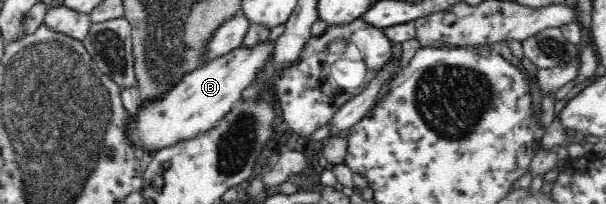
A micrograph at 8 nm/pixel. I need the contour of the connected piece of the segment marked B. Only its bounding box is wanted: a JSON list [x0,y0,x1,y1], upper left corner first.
[125,41,274,158]

